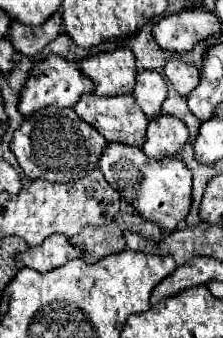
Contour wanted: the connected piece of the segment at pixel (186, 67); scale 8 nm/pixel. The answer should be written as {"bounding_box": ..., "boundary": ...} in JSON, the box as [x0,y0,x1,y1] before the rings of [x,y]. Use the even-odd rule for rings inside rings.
{"bounding_box":[165,61,199,97],"boundary":[[[169,61],[165,63],[165,75],[173,83],[179,95],[187,97],[199,85],[199,69],[195,65],[183,61]]]}

